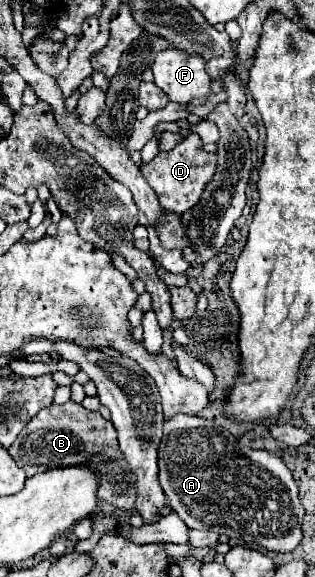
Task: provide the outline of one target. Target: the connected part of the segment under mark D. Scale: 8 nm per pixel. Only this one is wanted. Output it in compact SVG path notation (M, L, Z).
M191 132L173 150L159 152L149 164L141 166L141 172L149 182L149 186L157 192L157 198L165 210L185 214L201 198L201 192L207 186L209 178L213 178L215 168L217 168L217 154L205 152L201 138L195 132Z

